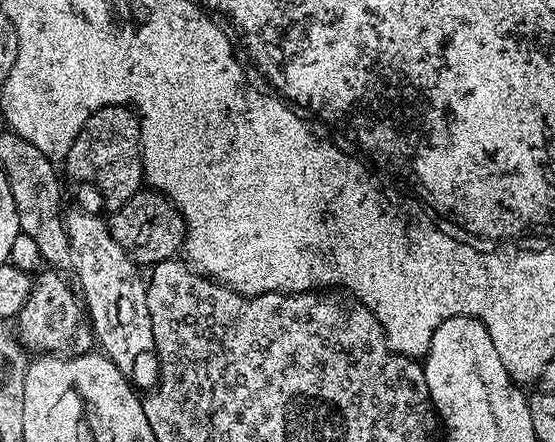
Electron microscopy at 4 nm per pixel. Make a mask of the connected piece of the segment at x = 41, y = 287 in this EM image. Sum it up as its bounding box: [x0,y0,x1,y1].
[16,268,96,356]

